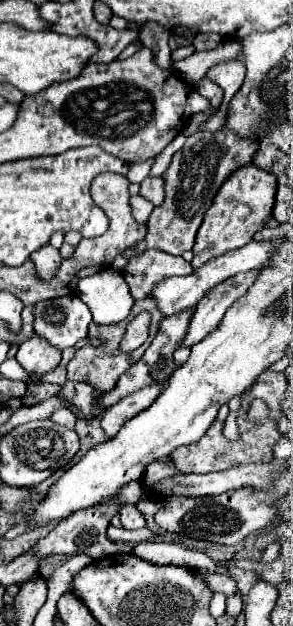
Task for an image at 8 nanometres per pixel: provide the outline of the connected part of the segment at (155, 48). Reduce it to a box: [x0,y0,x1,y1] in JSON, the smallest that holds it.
[139,22,171,70]

